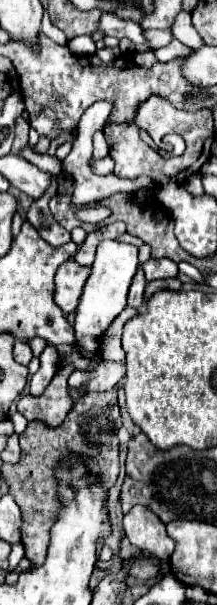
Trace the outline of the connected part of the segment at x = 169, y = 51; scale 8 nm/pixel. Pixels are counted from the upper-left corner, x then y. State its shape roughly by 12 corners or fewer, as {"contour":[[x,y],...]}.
{"contour":[[177,39],[153,53],[163,63],[186,56],[192,48]]}

